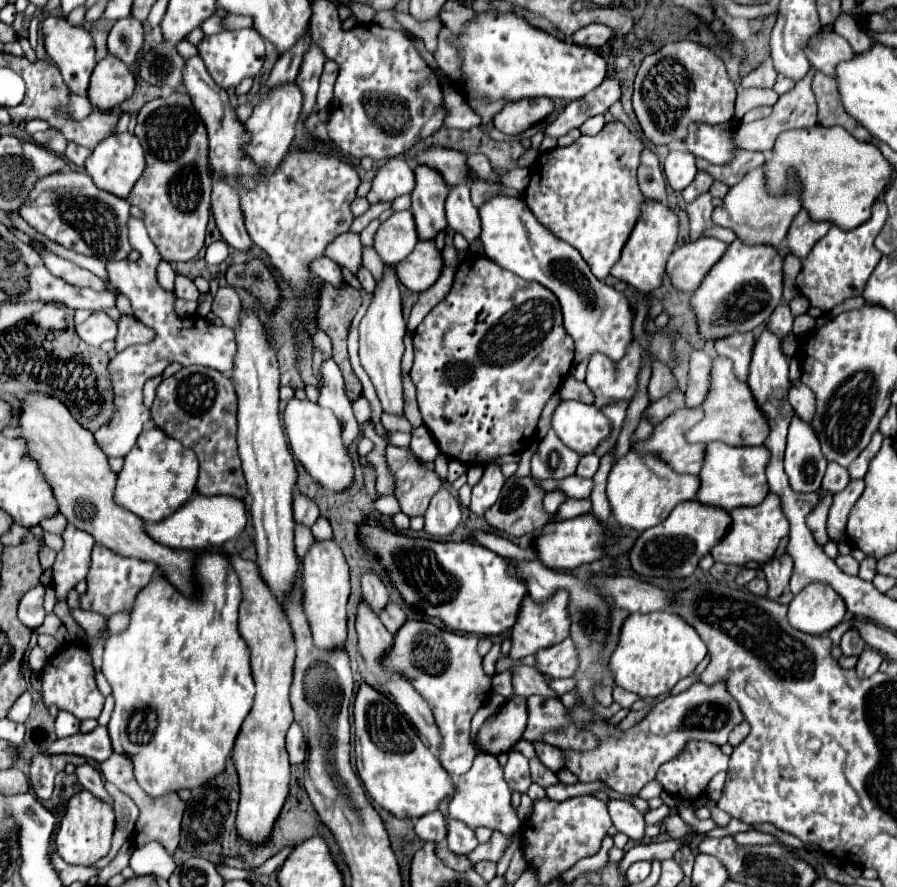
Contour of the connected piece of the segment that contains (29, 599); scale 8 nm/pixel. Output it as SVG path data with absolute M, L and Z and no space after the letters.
M37 585L37 587L29 589L19 601L19 619L21 619L21 623L25 623L31 629L39 627L45 619L43 595L45 595L45 587Z

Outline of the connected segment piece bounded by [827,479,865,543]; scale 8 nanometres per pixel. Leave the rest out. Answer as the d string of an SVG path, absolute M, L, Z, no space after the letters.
M861 479L849 481L849 485L839 491L839 495L833 495L833 505L829 509L829 517L827 517L827 533L831 537L831 541L841 541L845 539L845 525L847 525L847 517L851 507L855 505L855 501L859 499L859 495L863 493L865 485Z

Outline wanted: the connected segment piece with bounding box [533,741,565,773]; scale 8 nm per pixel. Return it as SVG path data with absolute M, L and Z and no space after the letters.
M535 741L535 751L537 751L537 757L543 761L543 765L547 765L551 771L559 773L563 767L563 753L561 749L553 747L553 745L547 745L543 741Z

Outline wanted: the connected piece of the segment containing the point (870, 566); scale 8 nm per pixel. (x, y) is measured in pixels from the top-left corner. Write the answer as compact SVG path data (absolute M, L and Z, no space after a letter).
M869 555L861 561L858 576L865 581L873 581L875 575L877 575L877 559L871 559L871 555Z

